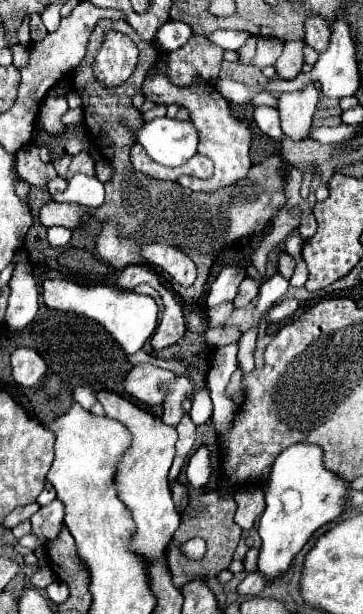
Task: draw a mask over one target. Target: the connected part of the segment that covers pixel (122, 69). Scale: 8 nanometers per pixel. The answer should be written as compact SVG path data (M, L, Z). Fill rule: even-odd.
M108 30L101 52L95 58L93 72L105 86L119 86L125 82L138 61L138 50L128 36L115 30Z

